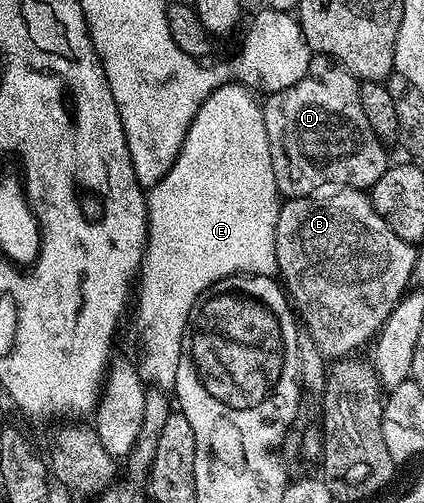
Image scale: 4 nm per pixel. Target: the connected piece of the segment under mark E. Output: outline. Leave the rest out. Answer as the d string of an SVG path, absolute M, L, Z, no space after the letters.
M238 83L212 90L199 104L173 167L146 194L147 250L137 278L141 343L137 368L144 384L160 392L169 393L175 388L183 332L200 295L222 277L275 277L279 272L275 228L281 194L273 175L263 106L258 100L255 102L255 97L251 89Z

